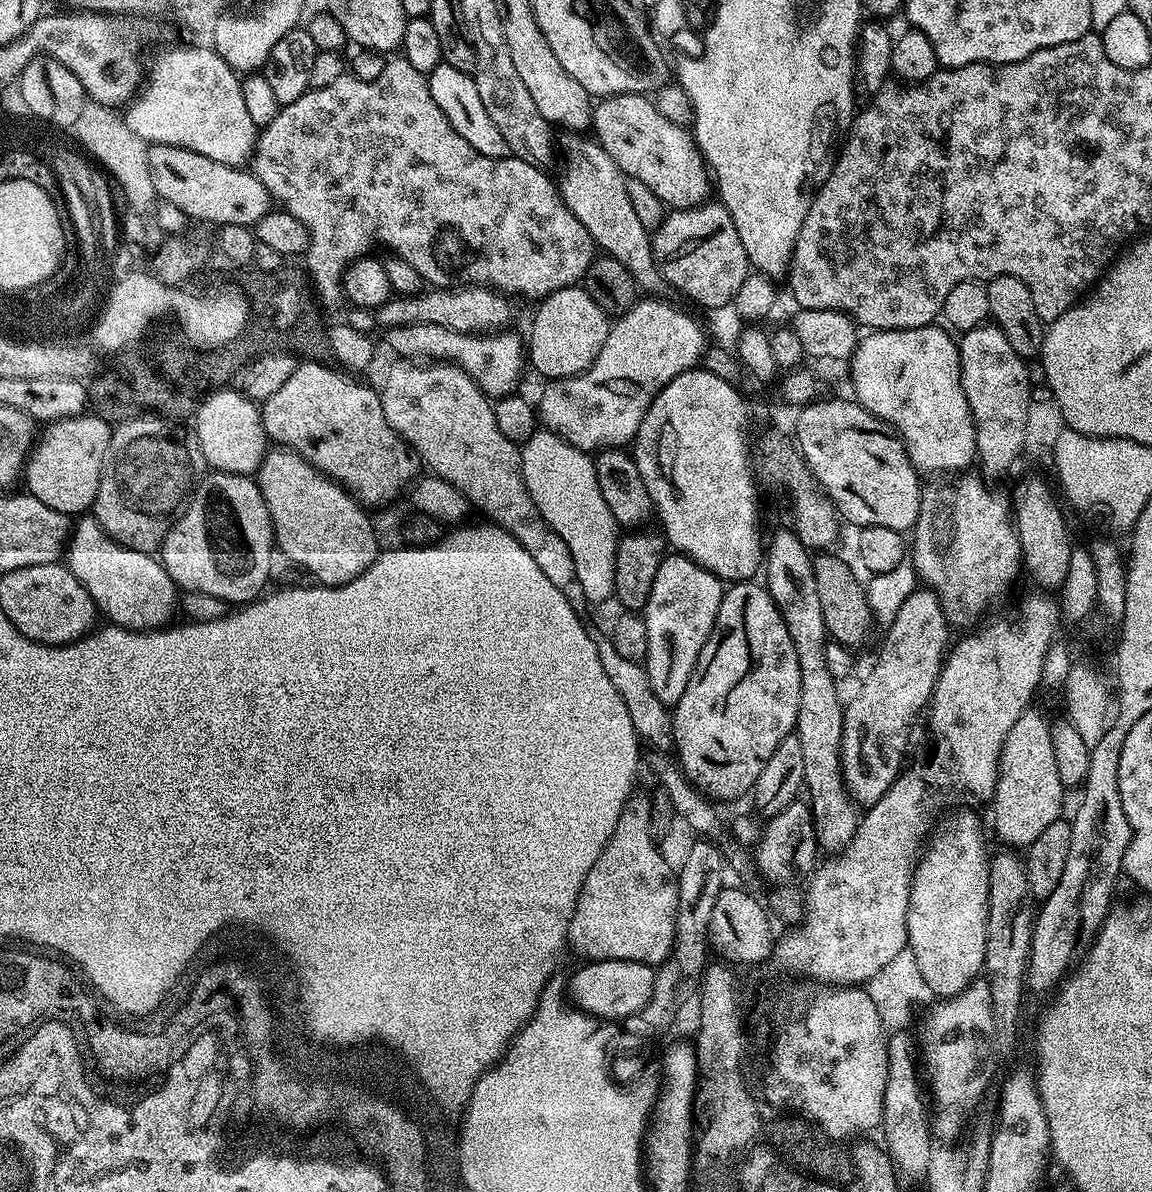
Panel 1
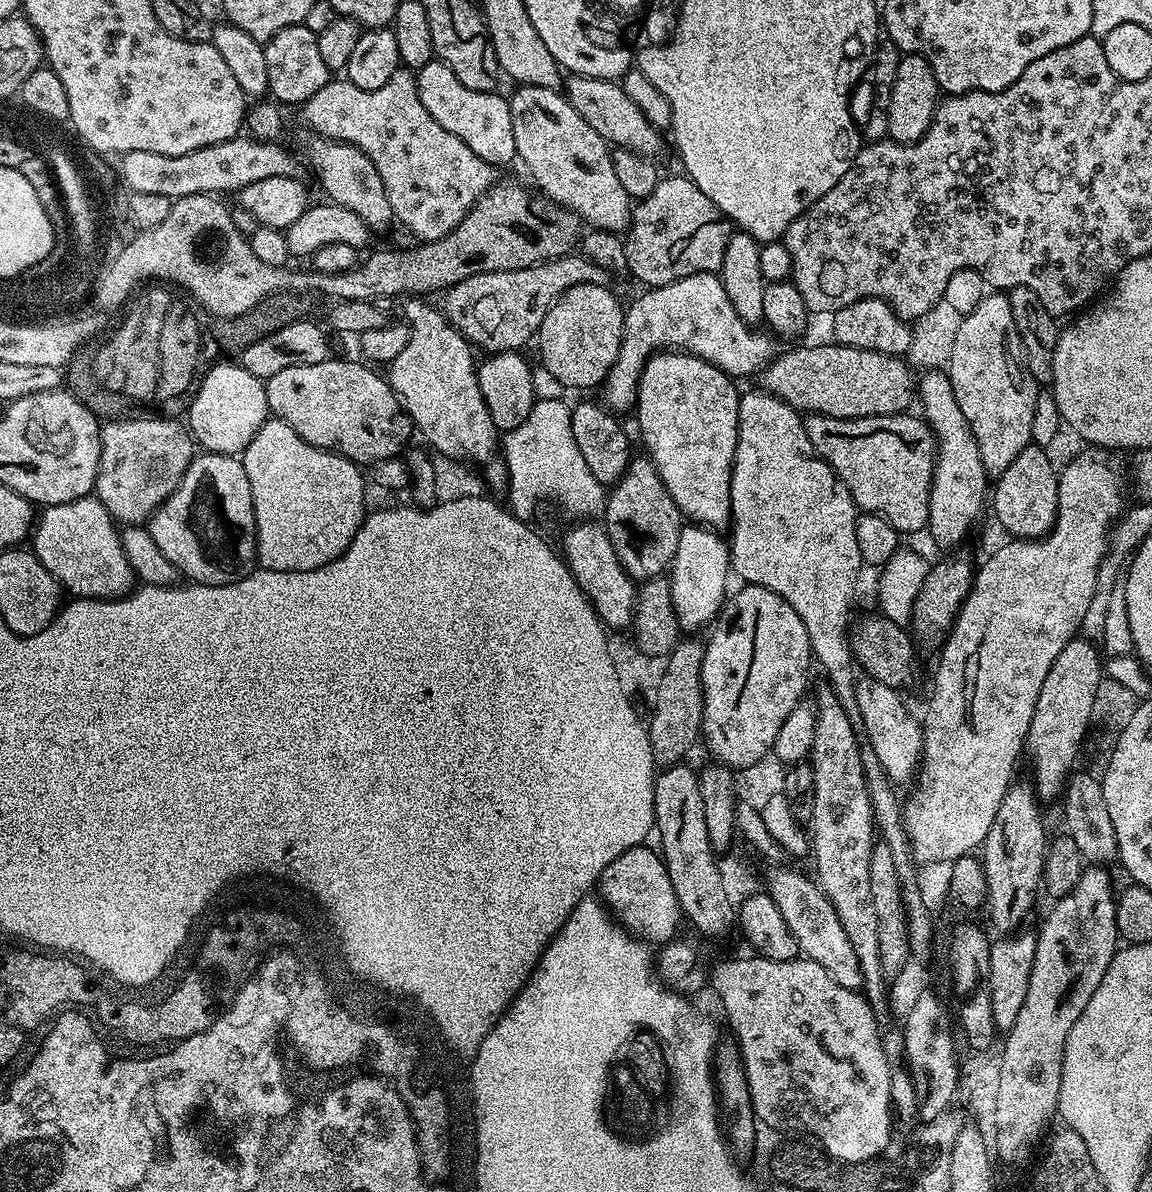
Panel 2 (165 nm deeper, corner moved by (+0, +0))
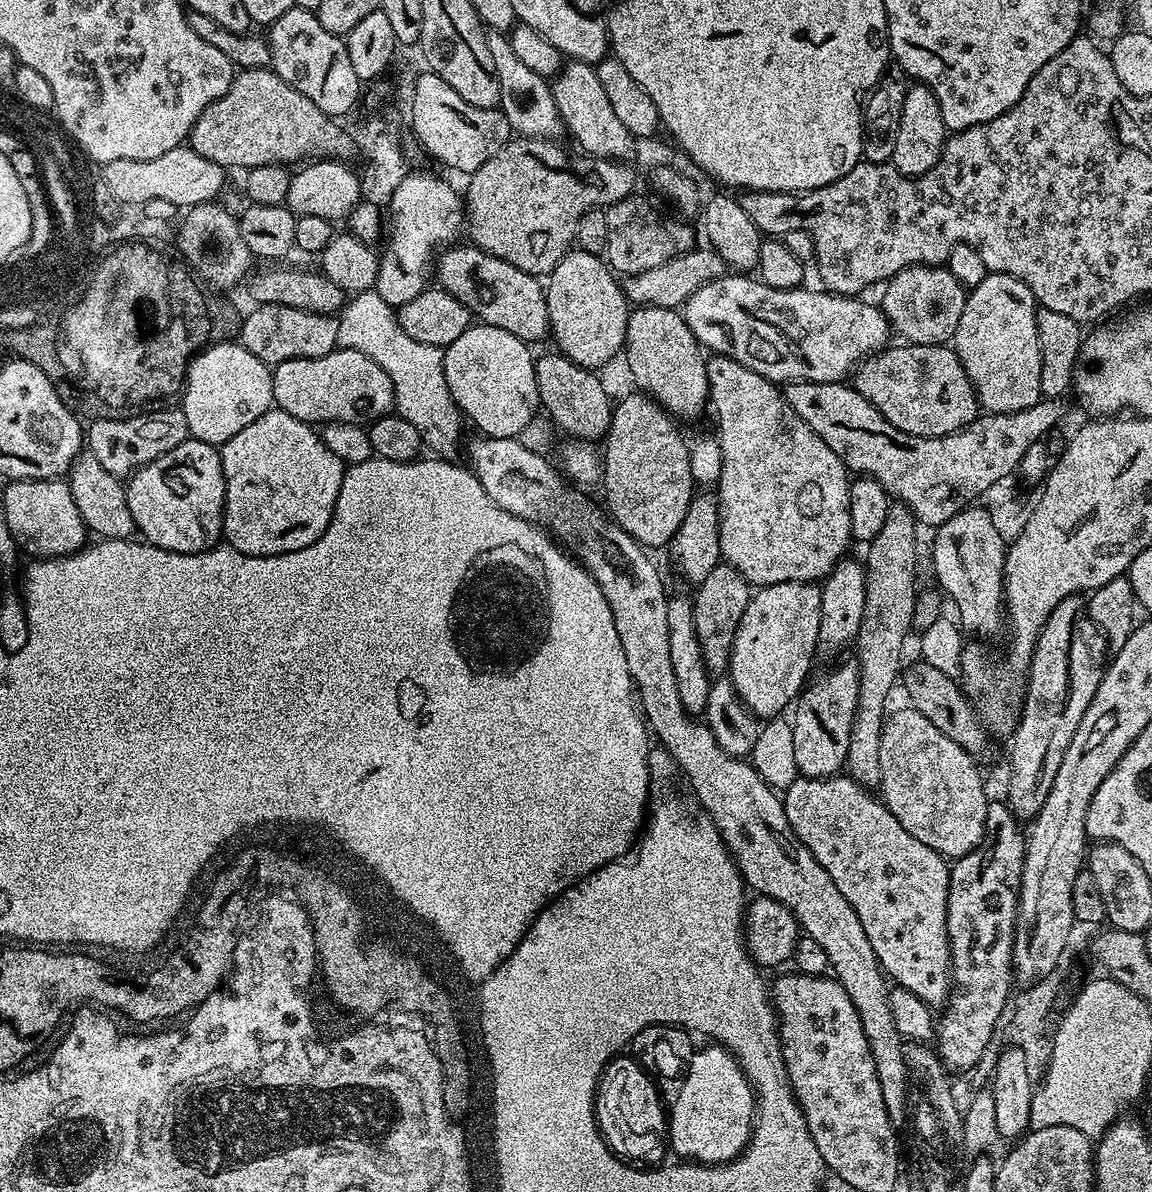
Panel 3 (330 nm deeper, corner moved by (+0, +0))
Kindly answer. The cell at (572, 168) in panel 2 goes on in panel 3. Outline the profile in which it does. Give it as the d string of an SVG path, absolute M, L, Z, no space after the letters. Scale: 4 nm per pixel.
M487 29L486 34L487 46L494 61L495 74L499 82L500 102L498 106L513 133L521 137L537 136L540 139L559 137L558 134L563 133L564 127L549 81L535 74L534 70L528 69L527 65L515 56L507 33Z

